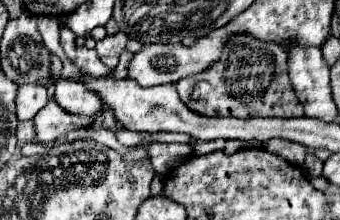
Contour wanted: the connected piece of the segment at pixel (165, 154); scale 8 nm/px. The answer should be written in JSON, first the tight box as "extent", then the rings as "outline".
{"extent":[147,143,191,175],"outline":[[[151,143],[147,147],[151,165],[157,175],[165,175],[171,169],[179,167],[185,159],[191,155],[191,145],[181,145],[181,143]]]}

